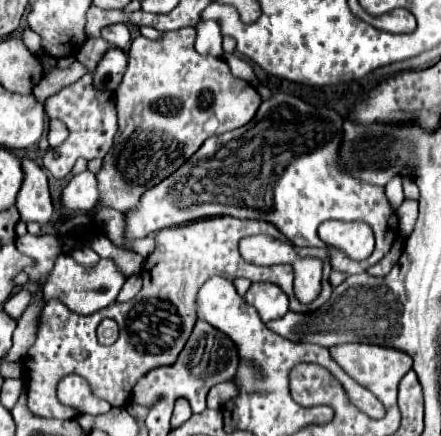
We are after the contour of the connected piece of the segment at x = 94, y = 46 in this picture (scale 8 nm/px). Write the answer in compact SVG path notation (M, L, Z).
M88 39L84 45L82 45L82 49L78 49L78 55L76 55L76 59L92 73L94 69L96 69L96 65L98 65L98 61L104 57L104 53L108 51L108 43L104 41L104 39Z

